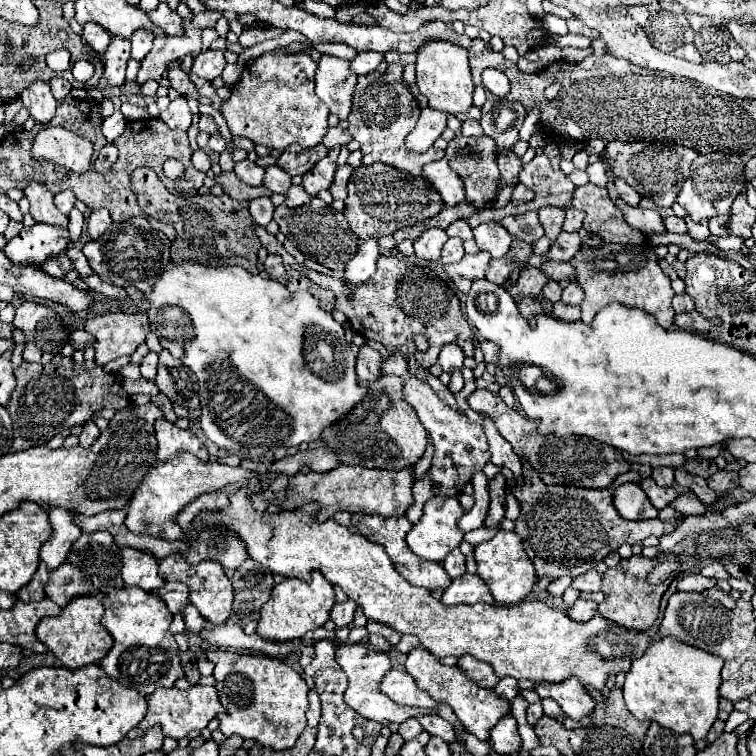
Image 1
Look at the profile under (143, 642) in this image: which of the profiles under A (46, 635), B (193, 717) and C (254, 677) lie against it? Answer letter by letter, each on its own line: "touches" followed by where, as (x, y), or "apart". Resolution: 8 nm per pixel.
A: touches (105, 629)
B: touches (159, 688)
C: apart

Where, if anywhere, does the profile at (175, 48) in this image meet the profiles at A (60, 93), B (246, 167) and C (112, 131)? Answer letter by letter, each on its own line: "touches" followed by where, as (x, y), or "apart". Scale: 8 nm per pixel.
A: apart
B: apart
C: apart

